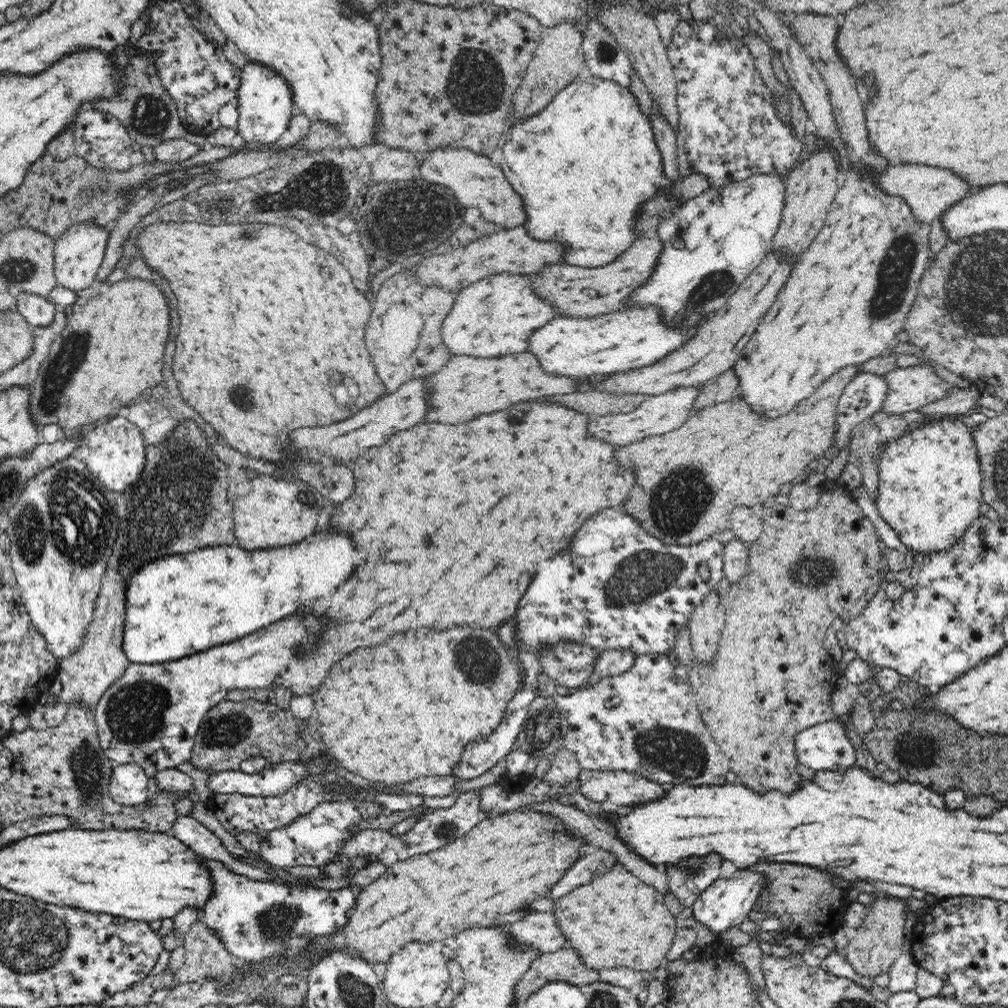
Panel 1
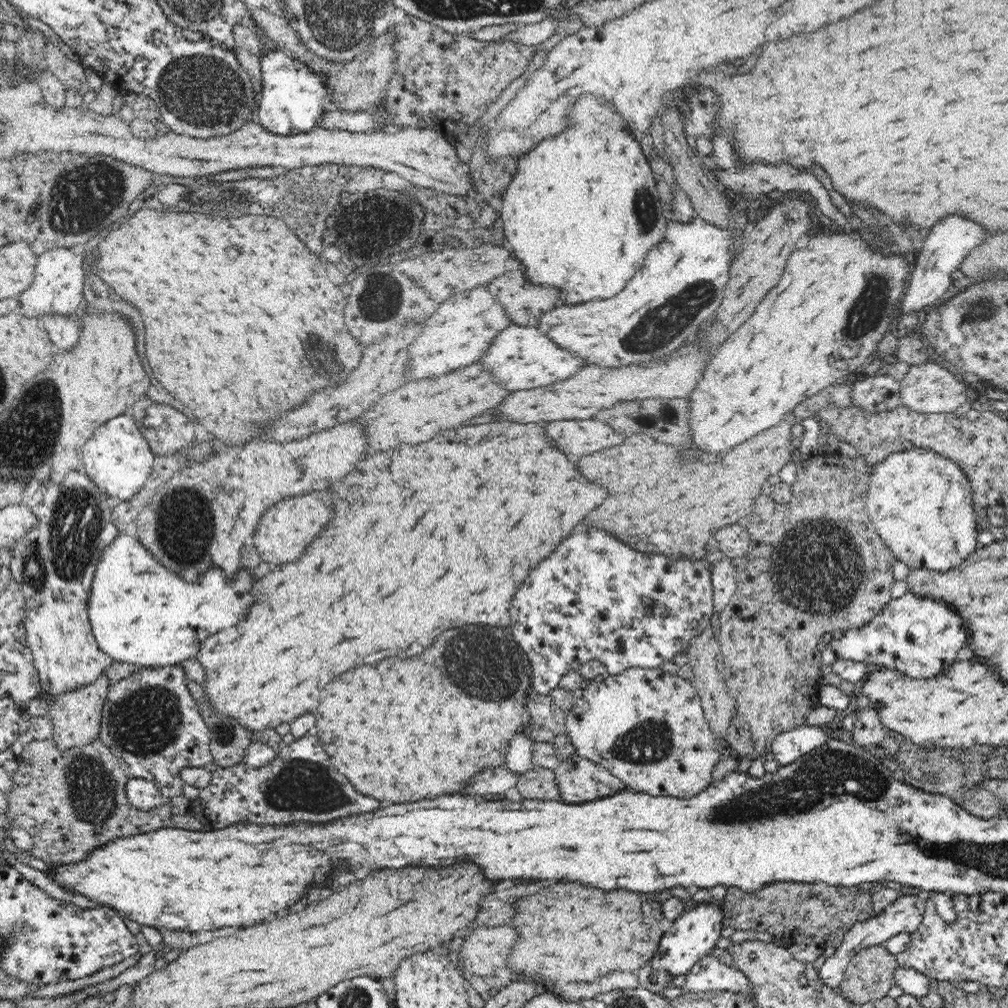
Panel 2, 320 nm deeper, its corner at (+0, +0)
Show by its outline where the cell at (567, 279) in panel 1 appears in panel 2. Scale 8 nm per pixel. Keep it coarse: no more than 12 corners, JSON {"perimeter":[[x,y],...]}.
{"perimeter":[[506,272],[488,290],[520,326],[536,326],[558,289]]}

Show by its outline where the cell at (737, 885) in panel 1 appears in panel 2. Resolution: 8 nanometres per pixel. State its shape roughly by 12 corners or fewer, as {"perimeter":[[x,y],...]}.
{"perimeter":[[719,903],[673,921],[654,957],[635,971],[662,995],[710,955],[725,931]]}

